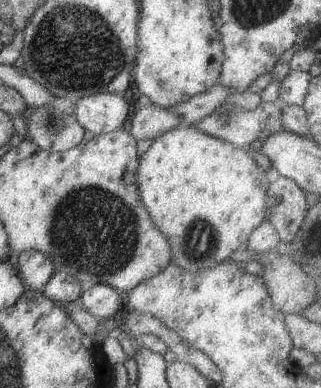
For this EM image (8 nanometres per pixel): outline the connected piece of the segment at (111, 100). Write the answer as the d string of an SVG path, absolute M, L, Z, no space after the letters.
M95 93L76 100L75 118L81 128L93 135L110 133L121 128L127 118L127 102L118 93Z

